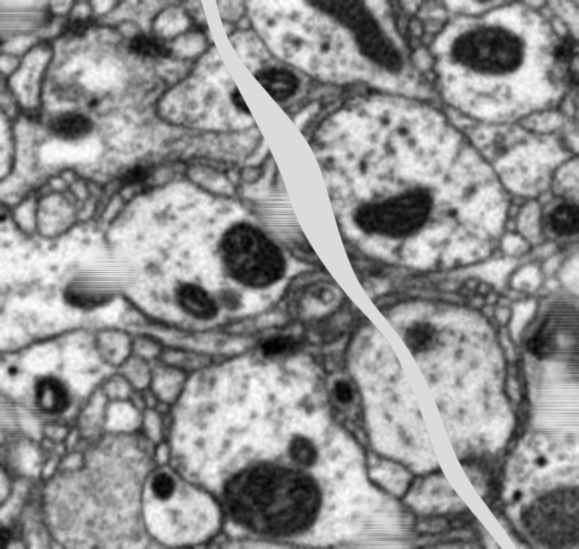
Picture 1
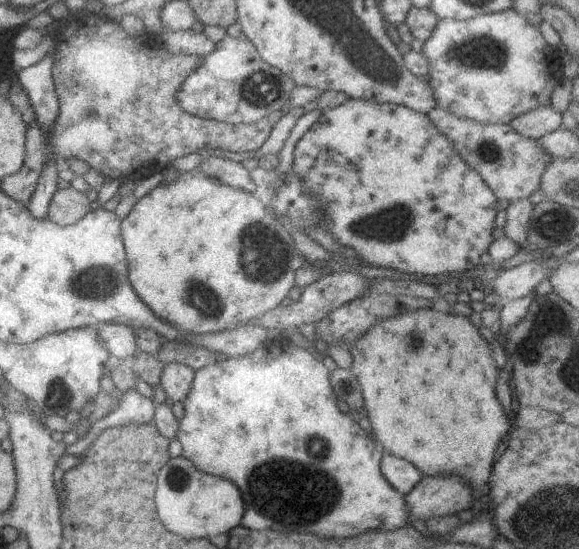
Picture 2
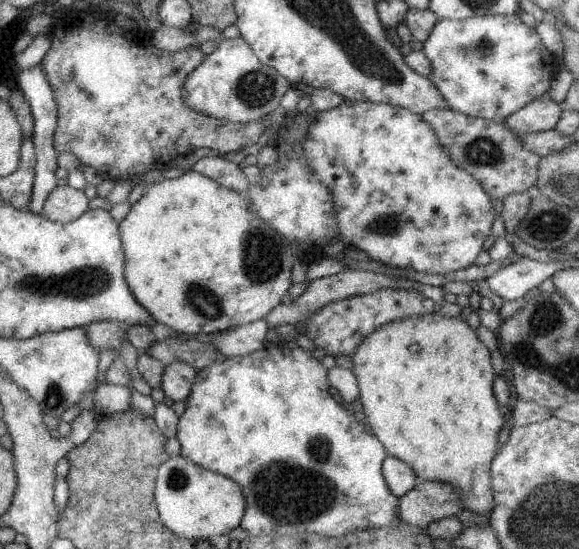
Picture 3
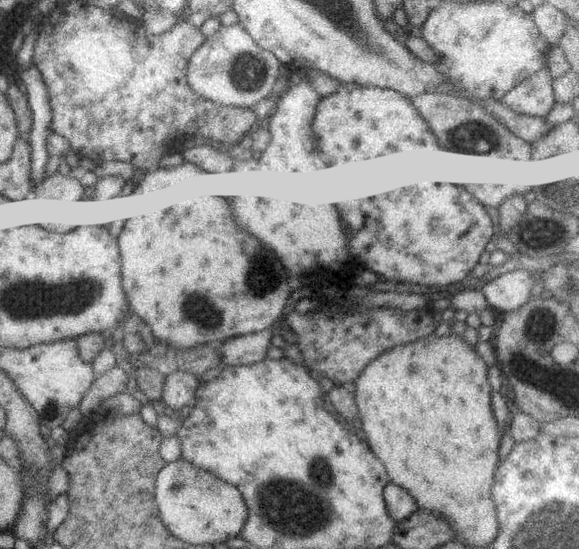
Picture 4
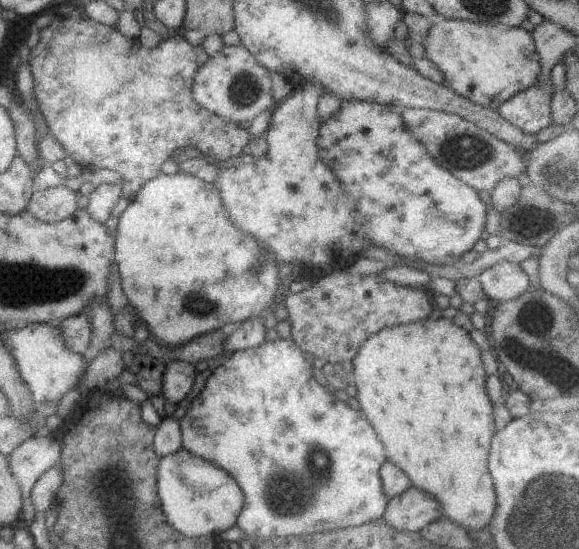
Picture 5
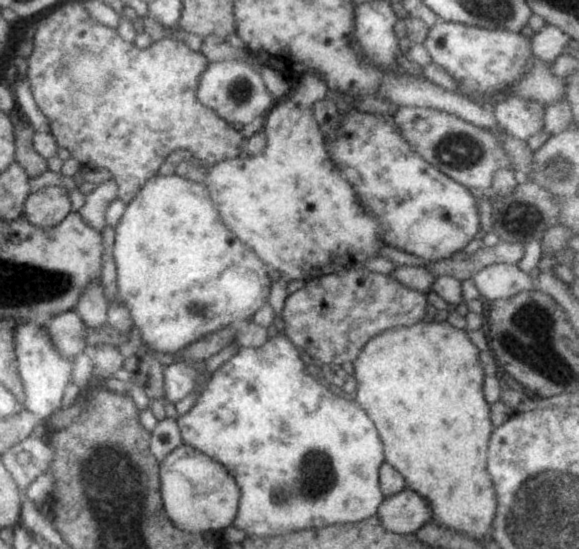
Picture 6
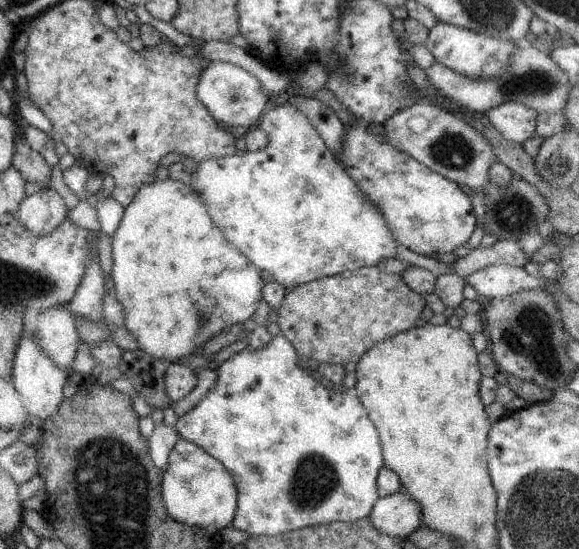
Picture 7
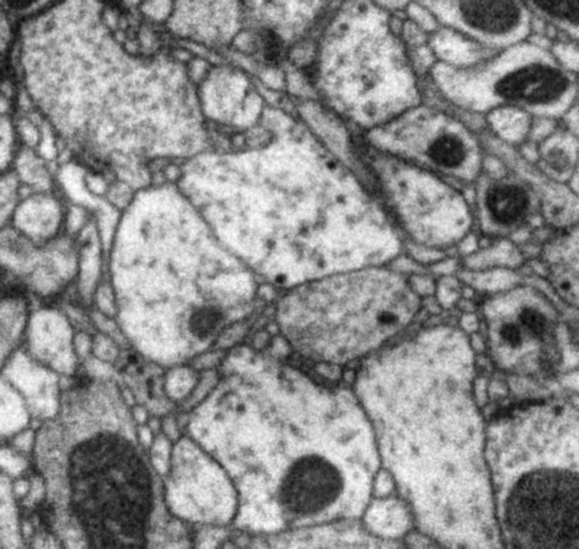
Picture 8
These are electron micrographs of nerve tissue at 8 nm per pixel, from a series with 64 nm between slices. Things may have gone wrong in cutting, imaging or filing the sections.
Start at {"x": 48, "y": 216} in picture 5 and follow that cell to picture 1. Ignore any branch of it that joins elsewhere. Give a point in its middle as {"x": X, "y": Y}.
{"x": 54, "y": 214}

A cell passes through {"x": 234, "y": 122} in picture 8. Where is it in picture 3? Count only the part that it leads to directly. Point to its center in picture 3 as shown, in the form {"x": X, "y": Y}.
{"x": 231, "y": 84}

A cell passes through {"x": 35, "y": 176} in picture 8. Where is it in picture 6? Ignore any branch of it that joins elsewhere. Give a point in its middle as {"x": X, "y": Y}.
{"x": 34, "y": 163}

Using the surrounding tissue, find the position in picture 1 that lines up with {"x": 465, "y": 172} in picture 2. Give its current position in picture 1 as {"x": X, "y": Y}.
{"x": 475, "y": 167}

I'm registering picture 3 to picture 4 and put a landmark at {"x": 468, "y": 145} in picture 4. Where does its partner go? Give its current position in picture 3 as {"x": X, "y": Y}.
{"x": 469, "y": 159}

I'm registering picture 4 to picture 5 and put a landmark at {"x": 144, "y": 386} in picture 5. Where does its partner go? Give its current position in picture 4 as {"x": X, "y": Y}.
{"x": 145, "y": 395}

